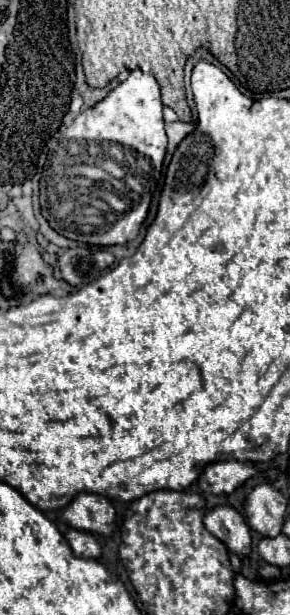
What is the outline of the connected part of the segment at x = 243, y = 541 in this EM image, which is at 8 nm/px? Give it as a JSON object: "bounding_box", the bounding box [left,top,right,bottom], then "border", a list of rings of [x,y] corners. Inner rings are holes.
{"bounding_box":[203,504,251,558],"border":[[[223,504],[223,506],[209,508],[203,516],[203,524],[215,538],[227,544],[227,548],[233,550],[239,558],[249,554],[251,548],[249,526],[233,506]]]}

